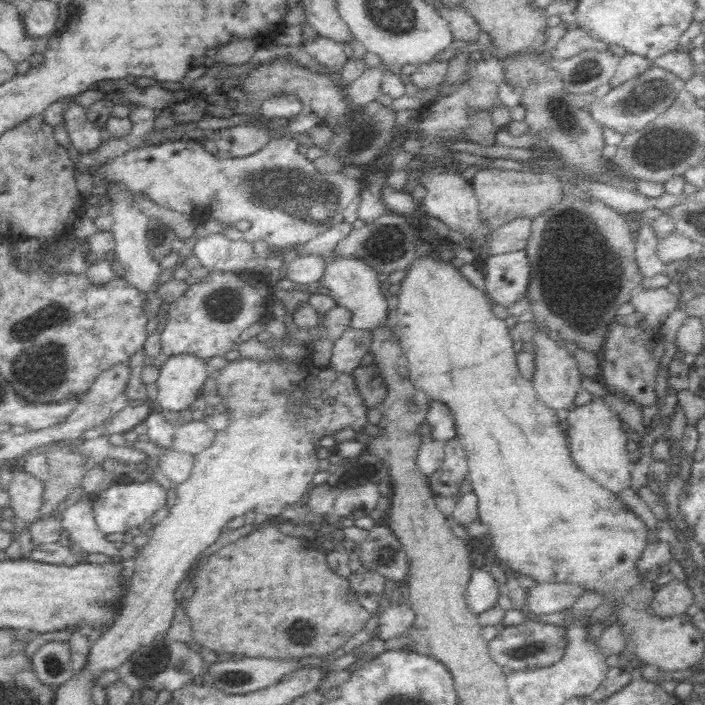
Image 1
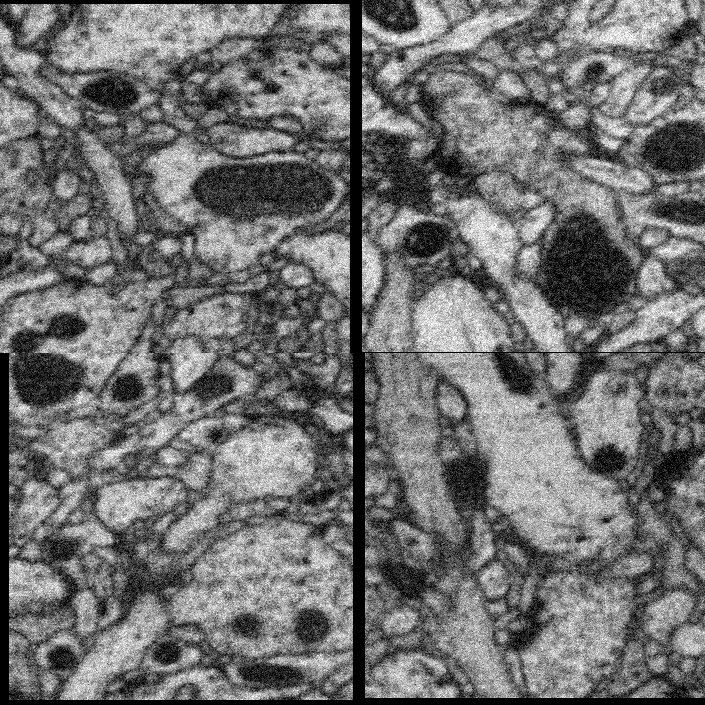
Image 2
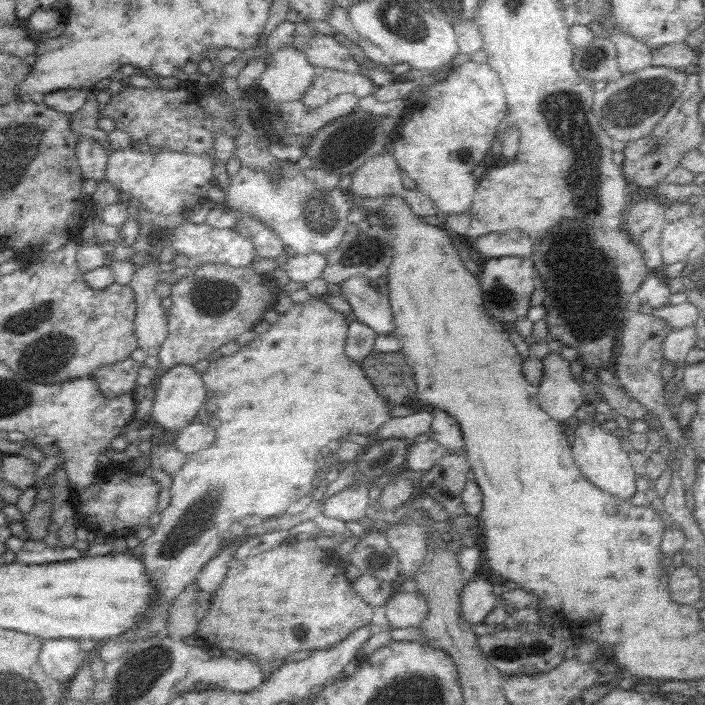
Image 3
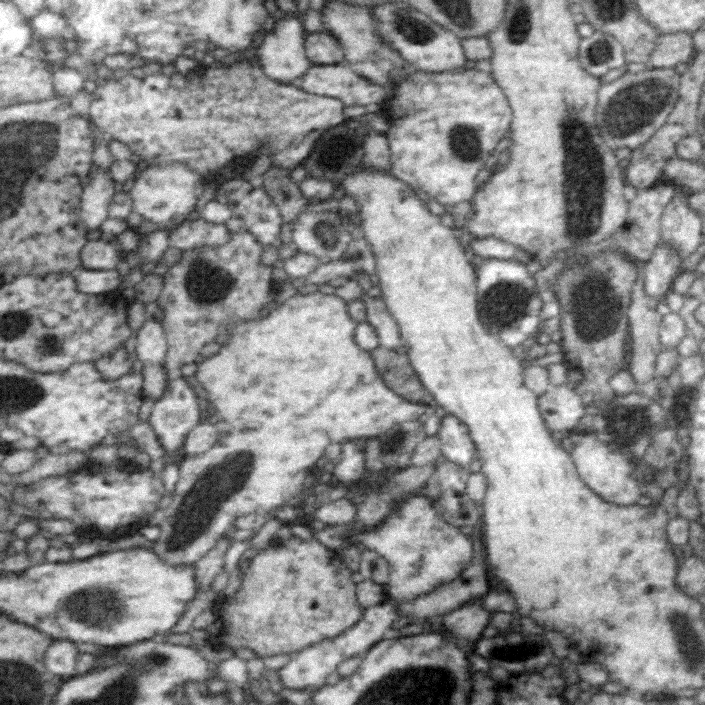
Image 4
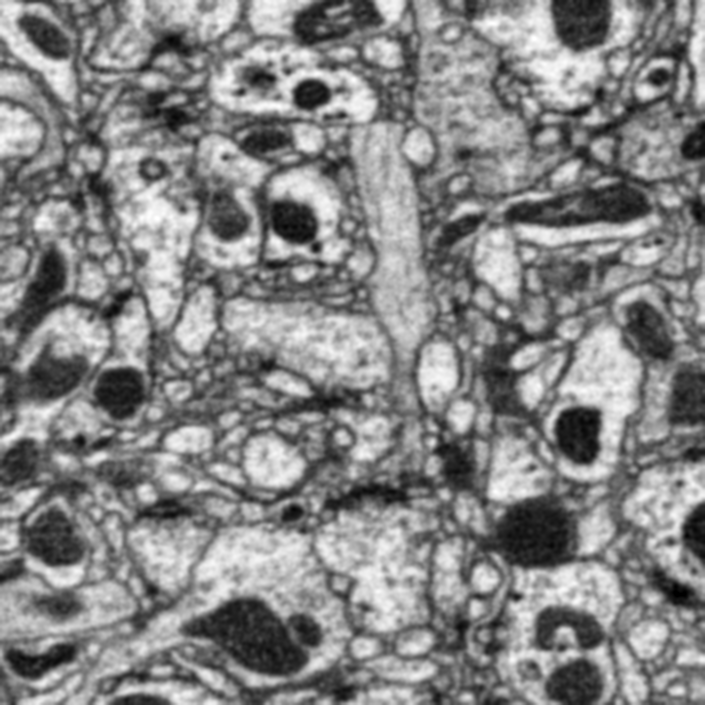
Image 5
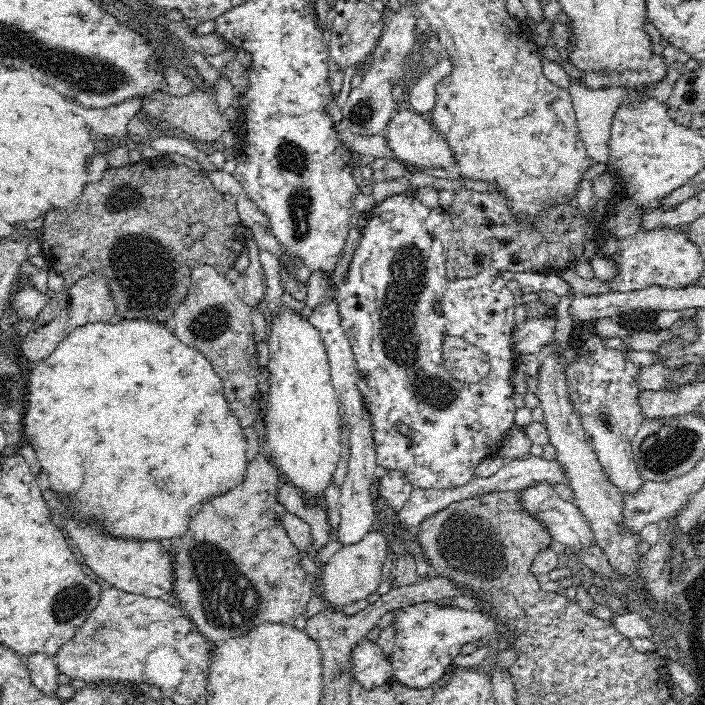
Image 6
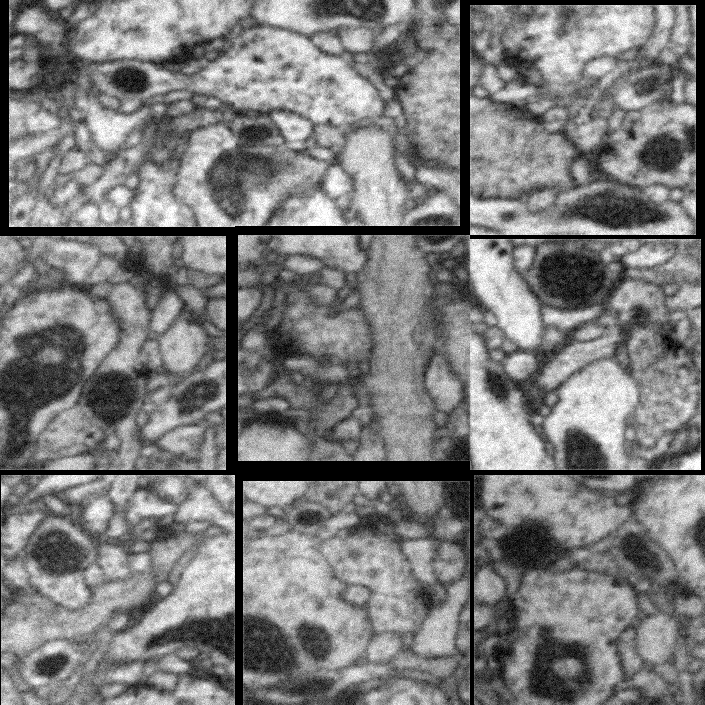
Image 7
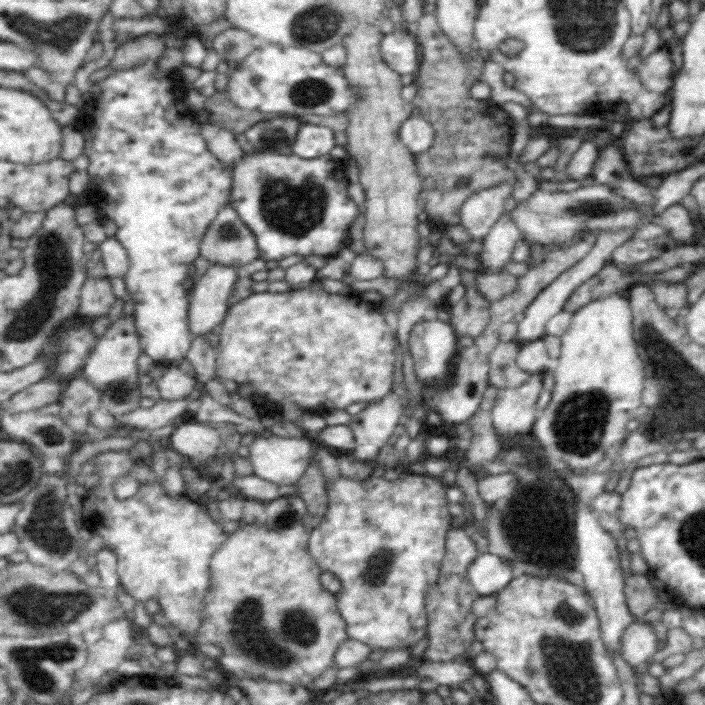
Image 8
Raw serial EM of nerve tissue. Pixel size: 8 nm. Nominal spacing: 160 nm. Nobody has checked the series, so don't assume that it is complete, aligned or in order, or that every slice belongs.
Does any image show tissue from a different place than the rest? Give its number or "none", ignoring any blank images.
6

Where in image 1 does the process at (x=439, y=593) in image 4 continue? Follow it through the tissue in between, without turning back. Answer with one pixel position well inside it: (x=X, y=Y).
(x=395, y=622)

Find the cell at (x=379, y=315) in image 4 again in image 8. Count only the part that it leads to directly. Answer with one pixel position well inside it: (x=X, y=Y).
(x=296, y=206)

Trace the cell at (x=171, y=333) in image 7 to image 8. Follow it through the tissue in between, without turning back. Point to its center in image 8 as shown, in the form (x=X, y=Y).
(x=210, y=298)

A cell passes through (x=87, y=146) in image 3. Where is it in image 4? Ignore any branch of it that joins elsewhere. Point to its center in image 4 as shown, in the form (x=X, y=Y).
(x=97, y=196)

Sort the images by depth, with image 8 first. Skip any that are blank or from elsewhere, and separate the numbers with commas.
8, 5, 7, 2, 1, 3, 4

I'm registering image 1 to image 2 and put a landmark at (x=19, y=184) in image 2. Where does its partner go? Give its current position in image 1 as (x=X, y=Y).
(x=22, y=181)

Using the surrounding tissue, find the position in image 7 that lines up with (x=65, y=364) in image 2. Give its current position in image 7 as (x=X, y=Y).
(x=48, y=370)

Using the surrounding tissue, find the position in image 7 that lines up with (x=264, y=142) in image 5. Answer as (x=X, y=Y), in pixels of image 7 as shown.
(x=254, y=133)

